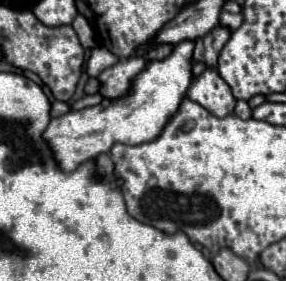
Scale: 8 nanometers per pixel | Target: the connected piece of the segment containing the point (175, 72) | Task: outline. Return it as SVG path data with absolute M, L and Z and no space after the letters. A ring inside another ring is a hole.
M180 41L172 47L172 53L164 59L146 61L146 67L132 79L130 89L116 99L102 99L102 103L70 111L50 121L44 139L54 149L54 157L64 171L74 171L88 159L108 153L114 143L138 145L154 141L168 121L186 99L188 87L194 81L192 75L192 53L194 41Z

